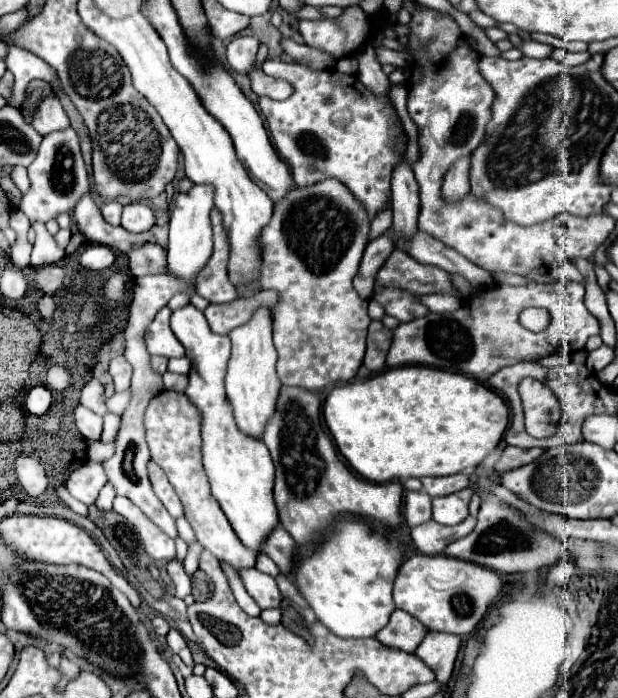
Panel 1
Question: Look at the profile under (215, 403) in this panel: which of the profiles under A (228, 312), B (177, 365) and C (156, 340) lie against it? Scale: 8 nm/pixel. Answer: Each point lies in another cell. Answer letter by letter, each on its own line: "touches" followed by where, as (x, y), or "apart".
A: touches (210, 328)
B: touches (190, 364)
C: touches (175, 335)

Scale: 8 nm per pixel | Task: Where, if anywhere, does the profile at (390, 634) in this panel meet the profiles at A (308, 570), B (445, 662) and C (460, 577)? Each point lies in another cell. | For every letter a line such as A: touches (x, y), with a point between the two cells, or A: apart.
A: touches (387, 623)
B: touches (421, 642)
C: touches (413, 617)

